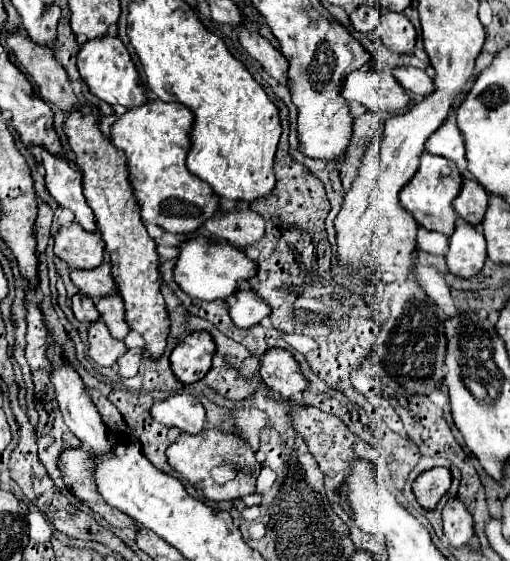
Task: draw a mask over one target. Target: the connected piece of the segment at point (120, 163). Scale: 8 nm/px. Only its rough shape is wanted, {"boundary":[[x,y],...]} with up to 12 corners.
{"boundary":[[92,108],[66,118],[130,330],[166,350],[160,258],[124,154]]}

